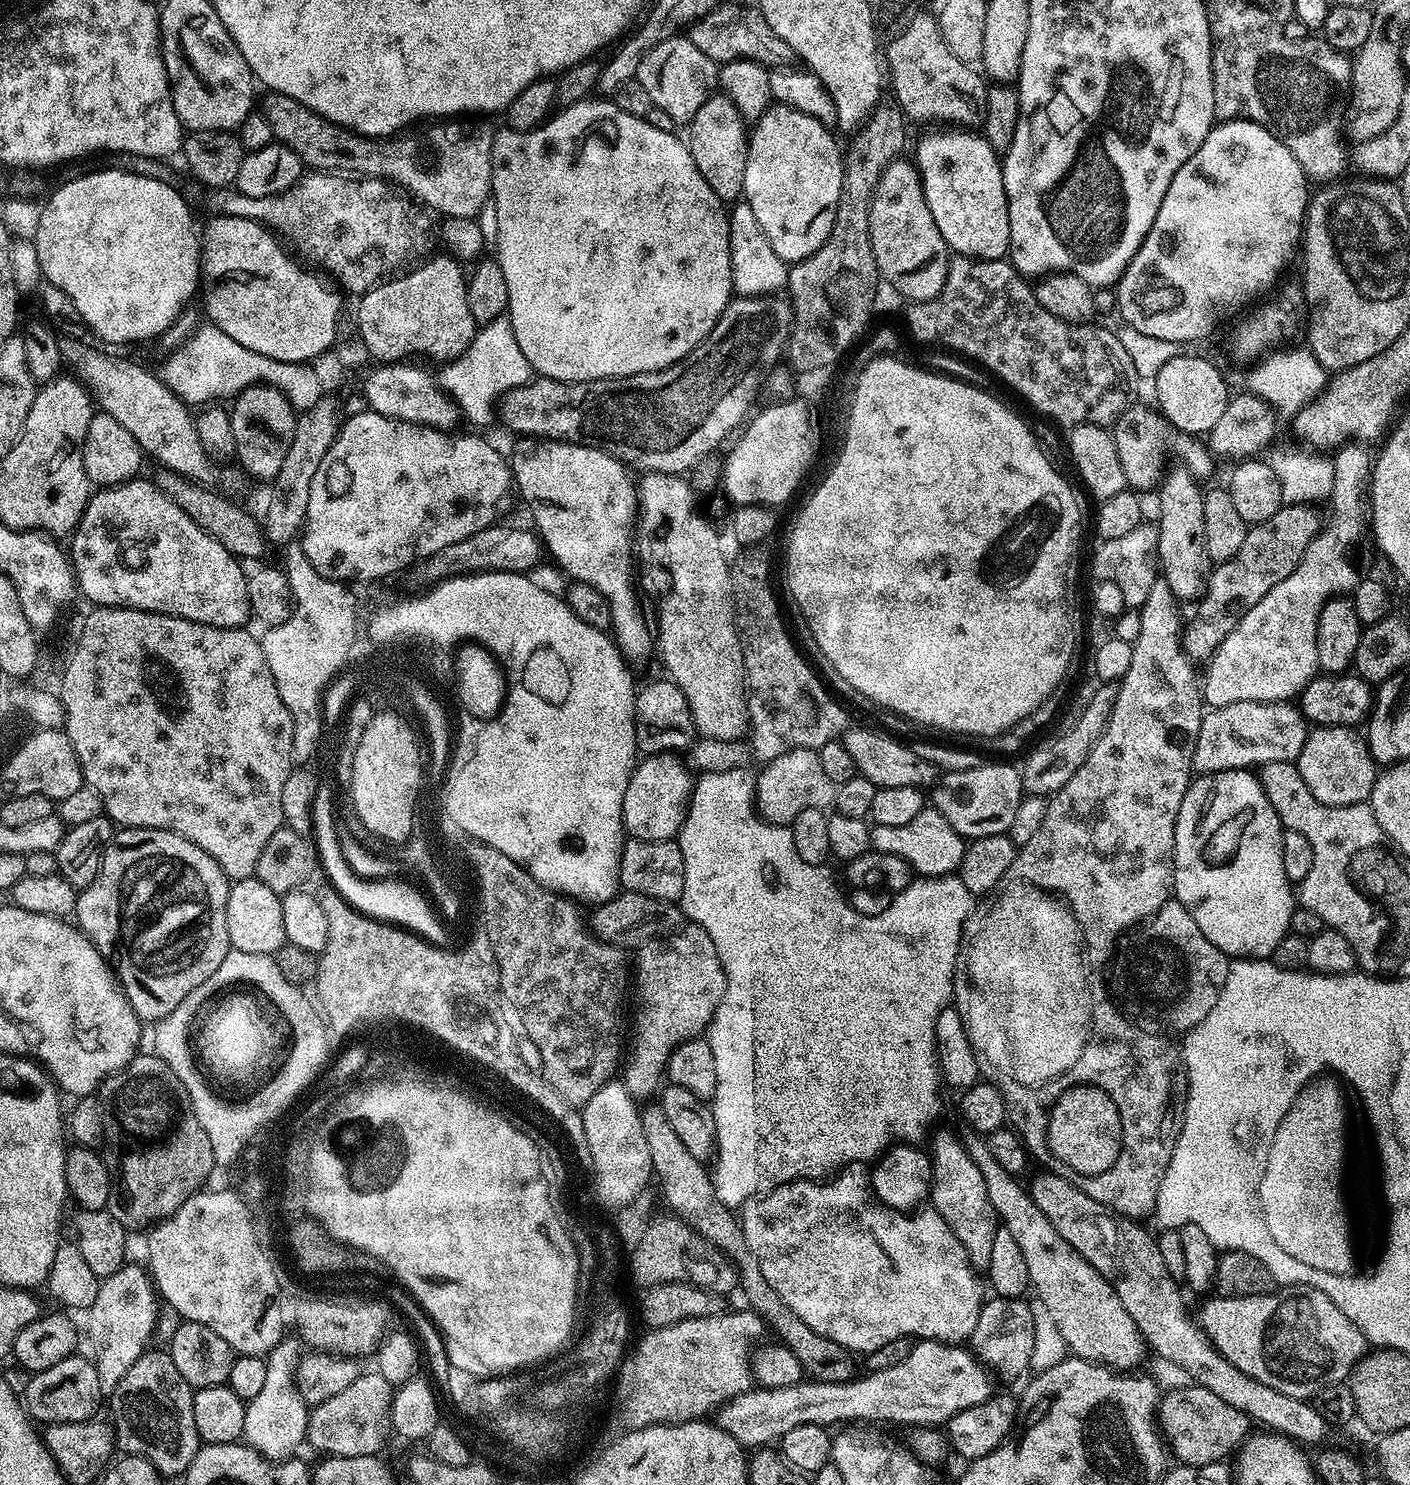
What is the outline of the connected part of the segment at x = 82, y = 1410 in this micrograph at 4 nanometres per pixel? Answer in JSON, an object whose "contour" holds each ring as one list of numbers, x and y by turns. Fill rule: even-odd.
{"contour":[[73,1354,62,1358,50,1370,42,1370,31,1377,32,1380,22,1392,22,1403,31,1419,41,1425,65,1424,91,1420,100,1408,100,1383,95,1363,87,1355]]}

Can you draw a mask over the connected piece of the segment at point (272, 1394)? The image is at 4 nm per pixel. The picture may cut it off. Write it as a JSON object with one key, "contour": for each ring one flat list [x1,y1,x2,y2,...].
{"contour":[[285,1338,266,1357,266,1383,254,1399,247,1401,243,1439,248,1447,273,1462,287,1460,297,1455,296,1447,305,1443,308,1434,310,1408,300,1397,294,1375,302,1357,301,1345]]}

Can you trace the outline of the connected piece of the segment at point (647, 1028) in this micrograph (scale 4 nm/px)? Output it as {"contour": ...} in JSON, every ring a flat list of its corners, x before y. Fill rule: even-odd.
{"contour":[[688,922,679,930,648,939,636,953,634,996,636,992,640,1009,636,1012,632,1057,629,1060,627,1057,623,1065,622,1083,633,1098,652,1098,661,1087,660,1079,665,1079,668,1060,674,1050,679,1044,697,1039,707,1029,728,983,718,950,714,950,710,934,699,924]]}

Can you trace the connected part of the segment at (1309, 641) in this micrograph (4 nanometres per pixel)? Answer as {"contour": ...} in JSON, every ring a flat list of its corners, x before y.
{"contour":[[1349,442,1337,449,1331,457,1334,466,1334,490,1330,497,1330,505,1332,504,1332,513,1326,516,1323,521,1320,532,1310,542,1310,546,1306,546,1306,550,1302,554,1302,558,1298,562,1298,566,1289,576,1282,578,1282,582,1278,582,1278,586,1274,586,1263,598,1253,606,1249,612,1245,612,1239,620,1236,621,1234,630,1230,630,1230,634,1226,634,1226,638,1218,646,1218,650,1207,661,1206,668,1208,673,1202,676,1202,699,1205,705,1212,708,1221,708,1230,702,1246,702,1247,700,1257,700,1258,702,1274,702,1275,700,1291,701,1293,698,1299,697,1304,688,1310,681,1316,679,1320,672,1320,663,1318,662,1318,642,1316,635,1318,634,1318,614,1322,614,1322,606,1326,606,1328,600,1335,600,1343,597,1345,594,1351,594,1352,591,1360,584,1362,573,1360,573,1360,564,1356,559,1360,556,1360,551,1364,548,1364,543,1370,540,1370,489,1372,486,1372,465,1373,457,1368,457,1367,447,1361,446,1356,442]]}

